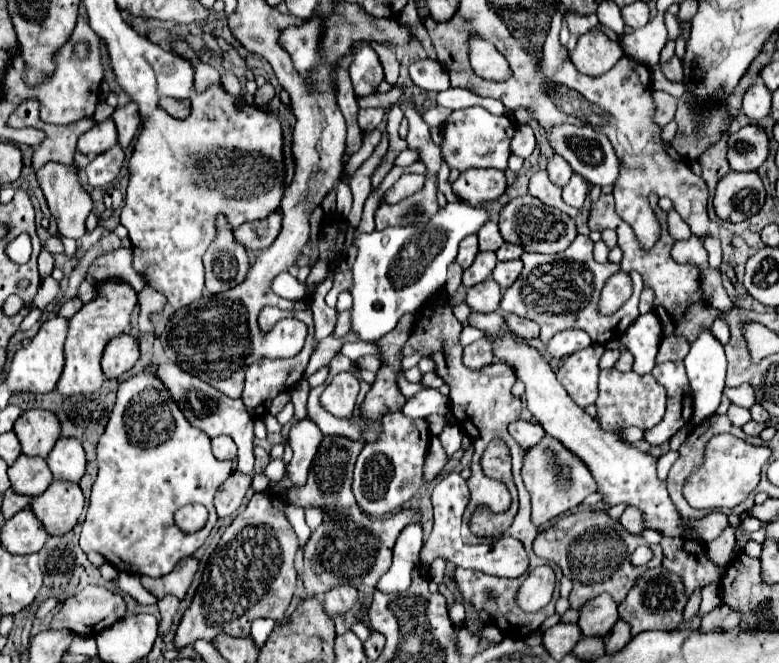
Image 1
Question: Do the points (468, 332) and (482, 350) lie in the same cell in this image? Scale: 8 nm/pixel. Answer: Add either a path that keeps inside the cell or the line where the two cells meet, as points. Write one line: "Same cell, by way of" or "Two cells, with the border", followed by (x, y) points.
Two cells, with the border (463, 347), (469, 346), (470, 344), (472, 344), (472, 342), (477, 342), (478, 340), (481, 340), (482, 338), (488, 336)

